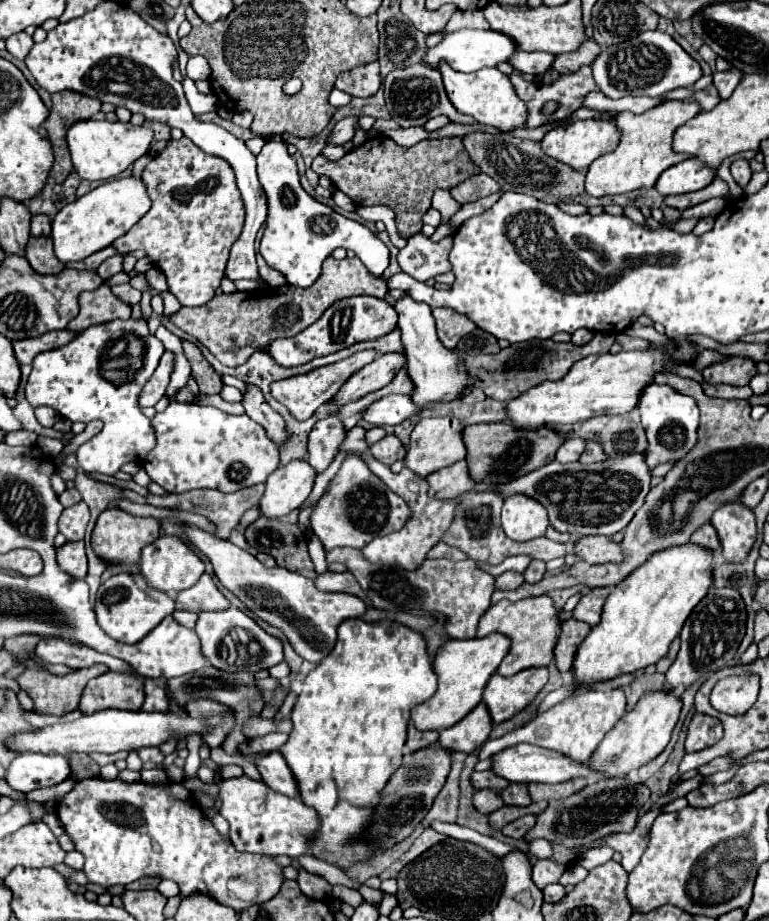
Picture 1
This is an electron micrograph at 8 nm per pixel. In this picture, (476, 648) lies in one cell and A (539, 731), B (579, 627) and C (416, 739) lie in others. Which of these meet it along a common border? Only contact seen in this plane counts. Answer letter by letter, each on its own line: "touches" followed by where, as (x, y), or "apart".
A: apart
B: apart
C: touches (425, 730)

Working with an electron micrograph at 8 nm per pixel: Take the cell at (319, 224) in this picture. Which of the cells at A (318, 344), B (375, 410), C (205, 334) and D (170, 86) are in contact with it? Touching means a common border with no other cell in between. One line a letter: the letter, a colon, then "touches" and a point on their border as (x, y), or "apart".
A: apart
B: apart
C: touches (316, 279)
D: touches (262, 188)

